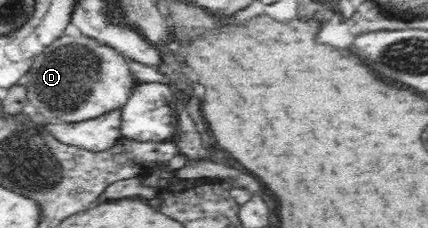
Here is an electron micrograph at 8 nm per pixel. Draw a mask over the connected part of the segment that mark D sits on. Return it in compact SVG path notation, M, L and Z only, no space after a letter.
M81 34L80 37L72 37L72 35L59 37L35 59L30 71L22 76L18 83L26 87L27 101L32 103L38 113L44 115L46 122L78 123L78 121L96 119L110 113L110 110L118 106L122 107L138 82L130 72L128 61L122 54L112 47L103 45L97 39Z

